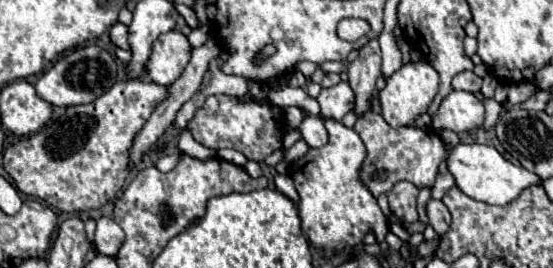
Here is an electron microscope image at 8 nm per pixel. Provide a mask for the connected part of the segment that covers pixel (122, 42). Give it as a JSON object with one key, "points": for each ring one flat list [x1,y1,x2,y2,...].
{"points":[[114,23,110,29,110,39,116,47,128,49,128,27,122,23]]}

